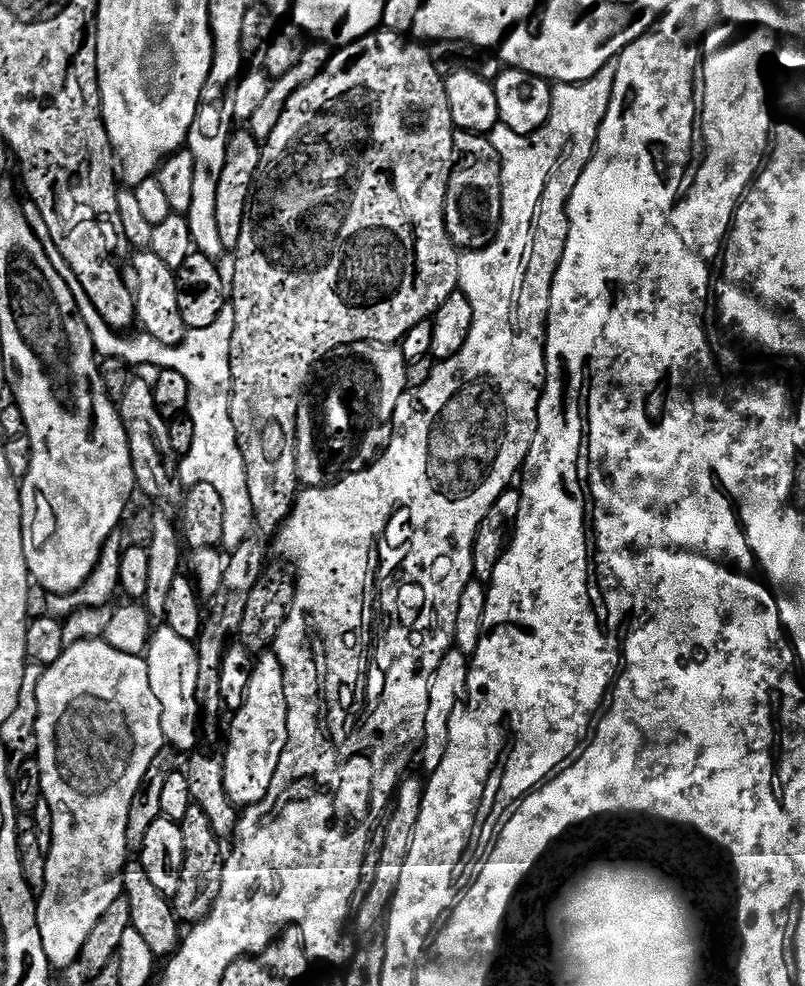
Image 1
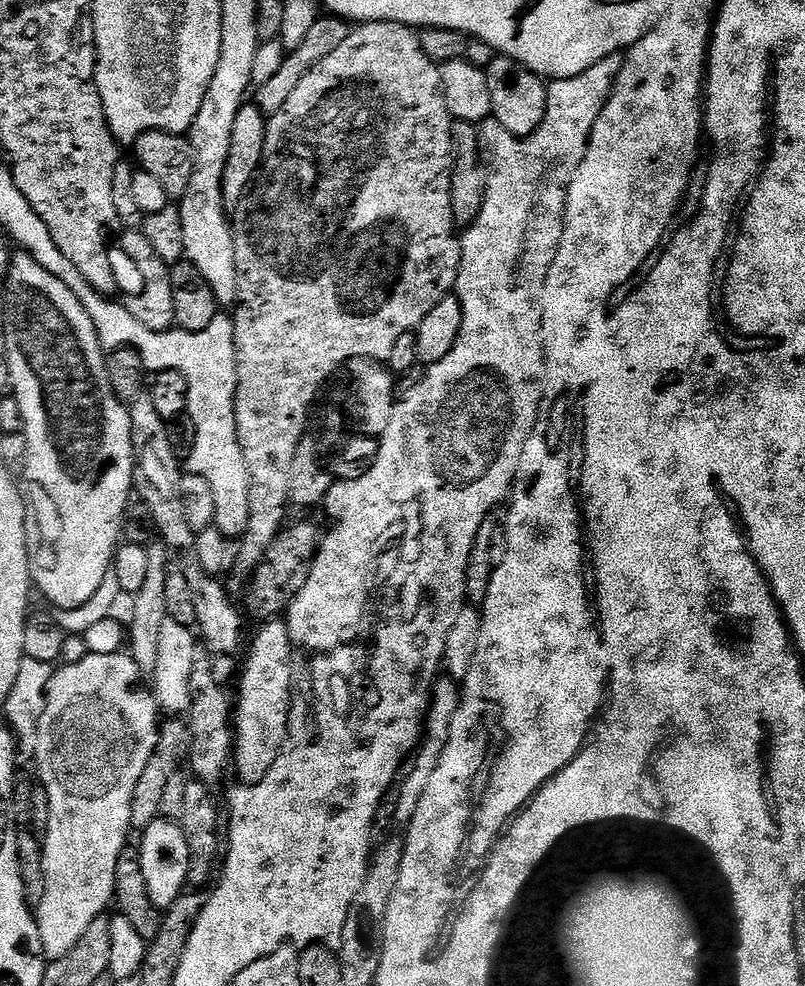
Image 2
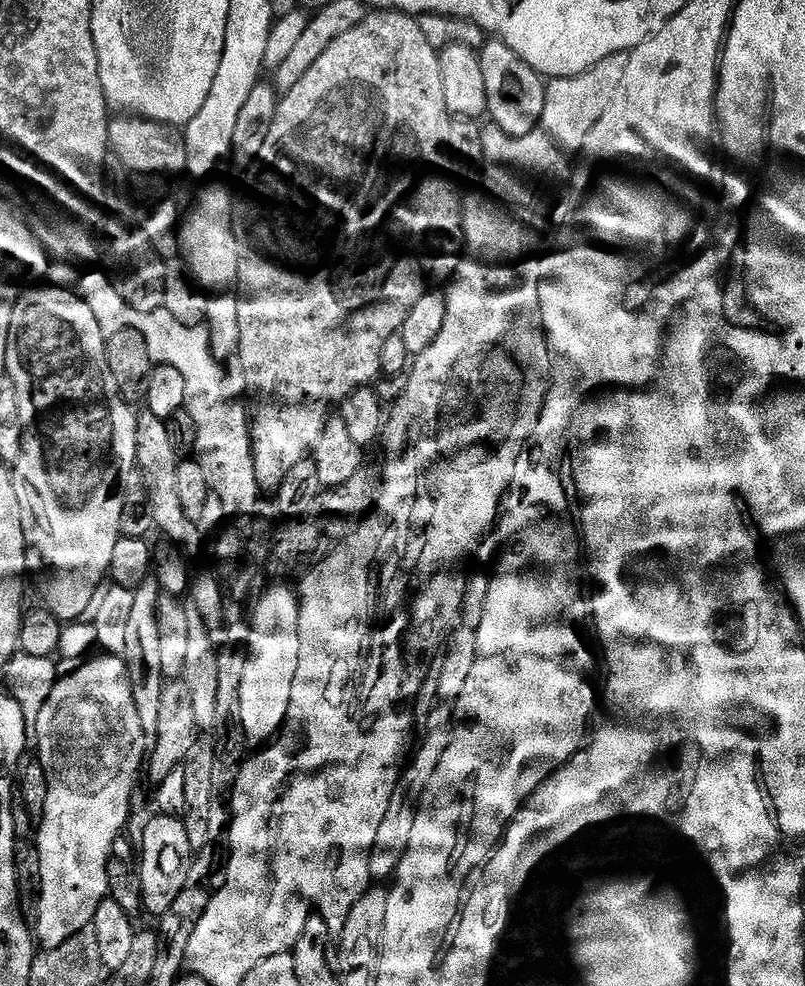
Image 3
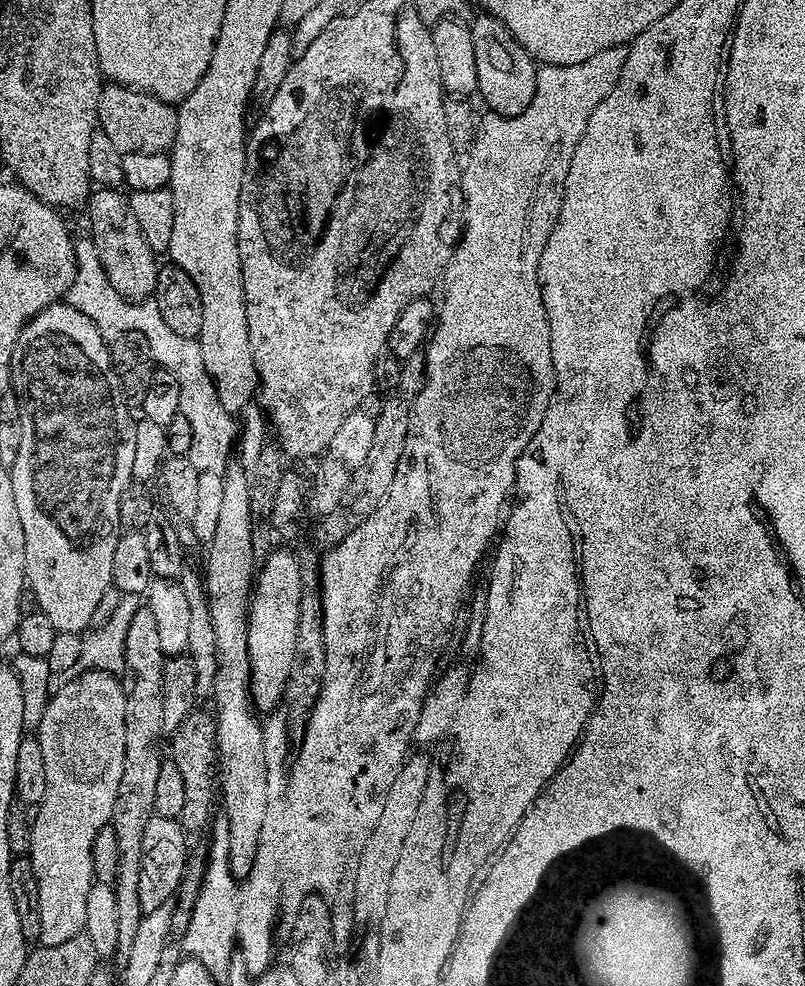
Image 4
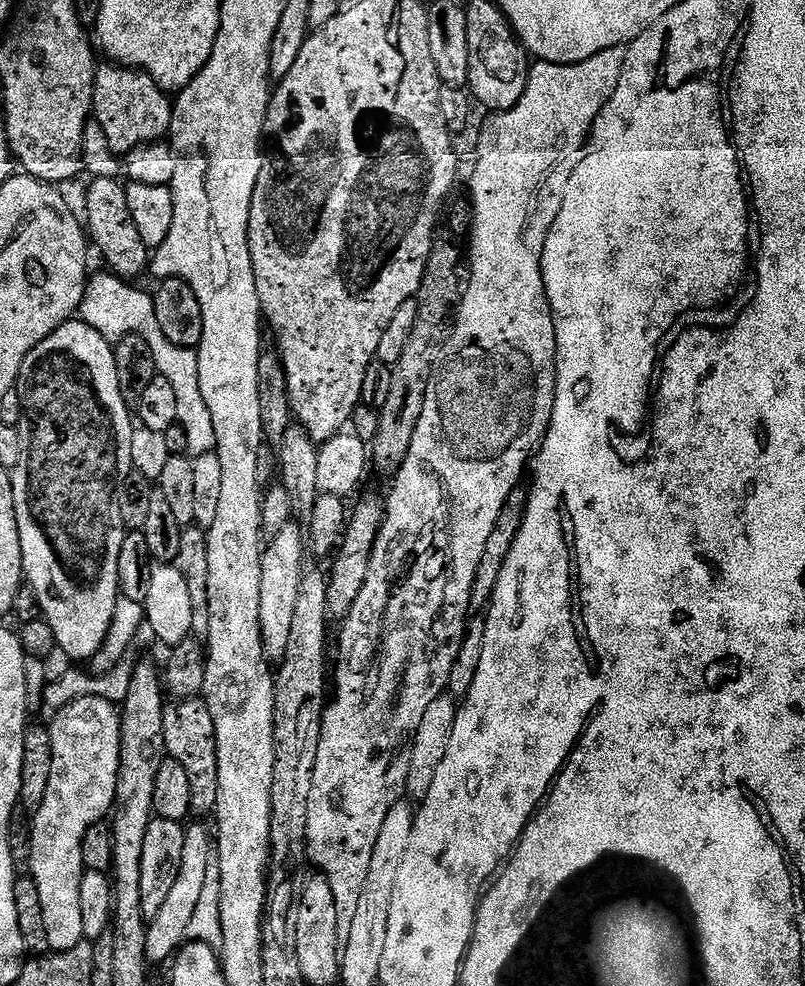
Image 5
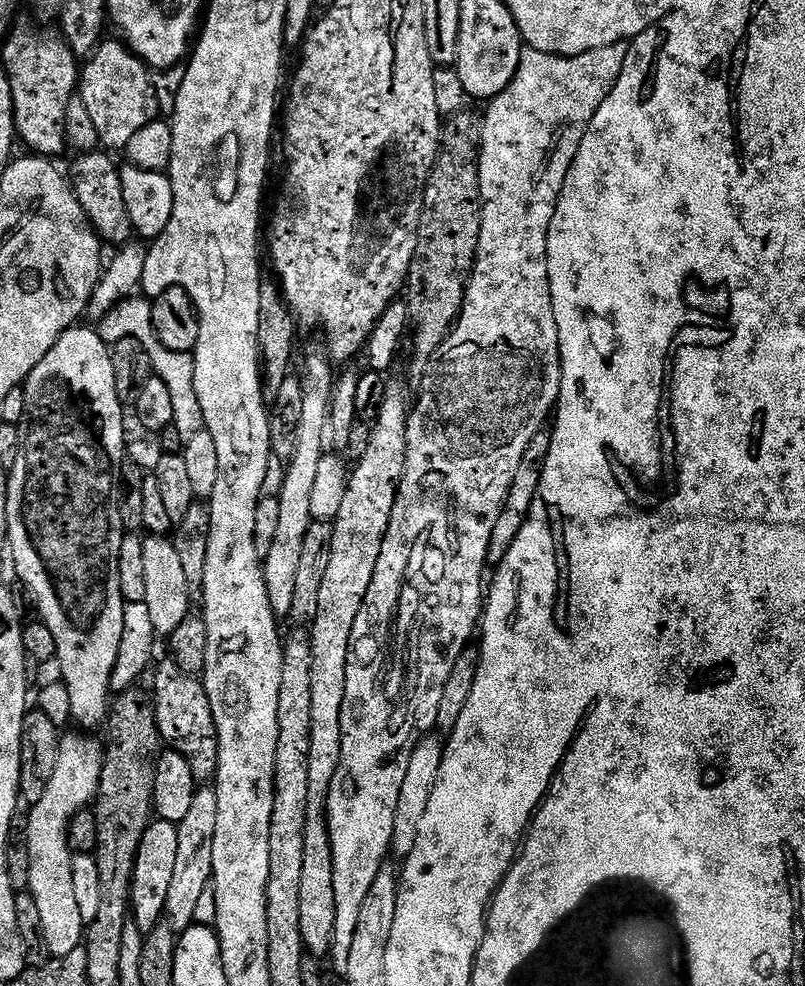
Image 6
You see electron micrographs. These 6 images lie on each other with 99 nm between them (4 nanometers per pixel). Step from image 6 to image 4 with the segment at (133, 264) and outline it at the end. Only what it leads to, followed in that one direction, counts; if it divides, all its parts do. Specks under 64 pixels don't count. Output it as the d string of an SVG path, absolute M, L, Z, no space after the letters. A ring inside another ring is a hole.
M91 238L76 240L76 281L72 283L66 300L74 310L86 314L86 318L94 321L109 342L117 340L121 332L127 331L141 332L146 334L146 338L150 338L150 350L159 367L174 374L174 378L178 378L178 386L182 386L180 411L186 418L190 418L190 426L194 426L194 446L190 459L196 463L196 468L201 473L223 473L229 467L228 459L236 444L236 424L232 421L233 413L222 406L216 384L206 370L206 362L200 359L199 343L176 336L174 330L166 326L155 302L131 304L126 298L122 298L122 294L118 294L118 290L110 286L110 278L106 278L106 270L102 270L98 250Z

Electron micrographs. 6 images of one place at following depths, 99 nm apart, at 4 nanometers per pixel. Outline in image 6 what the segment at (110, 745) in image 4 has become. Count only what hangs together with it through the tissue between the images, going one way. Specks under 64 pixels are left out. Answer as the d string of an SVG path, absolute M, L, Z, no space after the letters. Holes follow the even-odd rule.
M75 730L76 732L65 731L60 738L60 749L58 750L58 762L54 762L54 774L50 778L50 782L46 786L46 790L42 794L42 798L37 804L31 805L30 811L27 813L28 817L28 853L30 854L30 882L27 886L27 891L32 893L34 902L38 902L38 910L42 917L42 934L46 938L46 946L49 953L53 957L65 956L70 954L70 950L81 947L82 941L86 936L86 925L82 922L82 913L78 911L78 901L74 898L74 882L70 879L70 866L72 865L72 858L74 855L73 849L68 842L68 827L72 819L77 816L79 812L85 811L95 801L96 791L100 785L100 779L102 778L102 766L104 765L104 744L101 741L96 741L95 735L89 734L84 730Z

